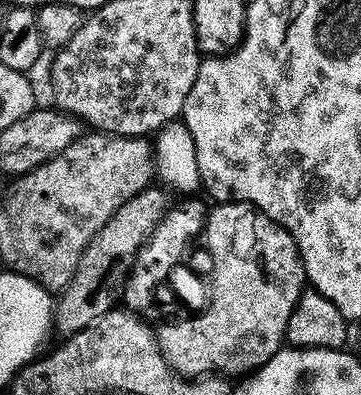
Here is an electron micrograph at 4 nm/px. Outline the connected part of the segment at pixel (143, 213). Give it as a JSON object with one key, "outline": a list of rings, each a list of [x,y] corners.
{"outline":[[[157,184],[149,185],[143,192],[135,192],[135,196],[131,196],[131,200],[120,206],[111,216],[111,220],[107,220],[107,224],[99,228],[99,232],[83,252],[75,276],[56,299],[56,333],[68,336],[83,332],[83,328],[96,326],[99,316],[114,309],[138,252],[148,242],[159,220],[171,209],[171,201],[169,202],[164,192],[166,193]]]}

